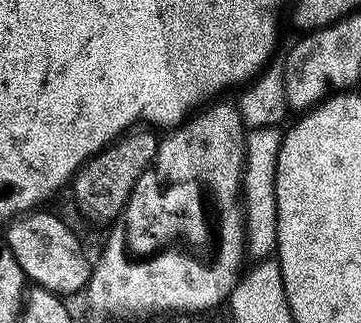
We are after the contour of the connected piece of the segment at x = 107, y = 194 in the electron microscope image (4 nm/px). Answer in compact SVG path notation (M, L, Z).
M146 127L127 131L78 168L72 178L74 205L88 220L110 223L122 216L123 209L130 202L131 191L139 188L138 176L151 168L154 157L158 154L160 137L154 133L157 132Z

